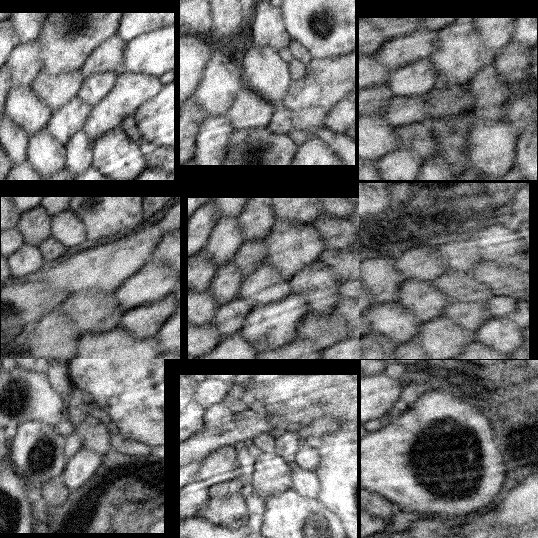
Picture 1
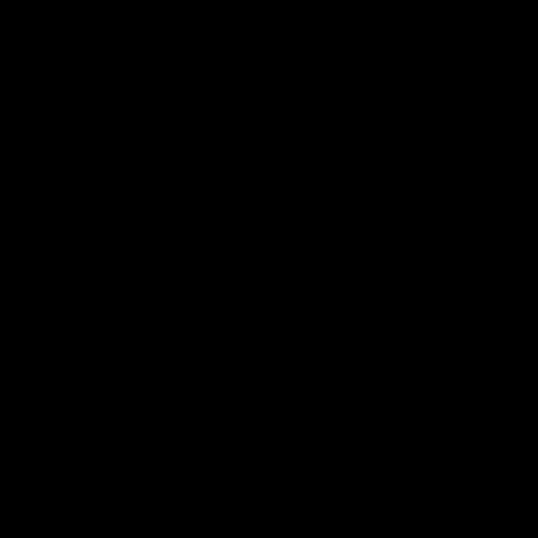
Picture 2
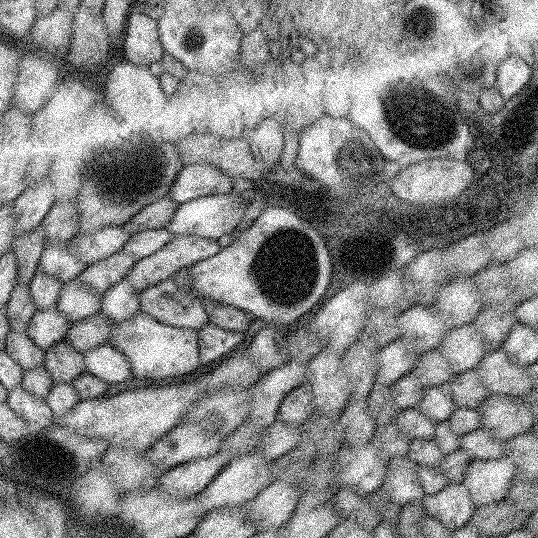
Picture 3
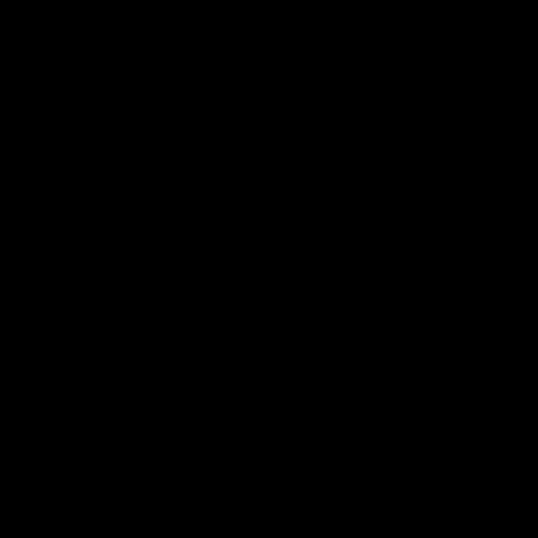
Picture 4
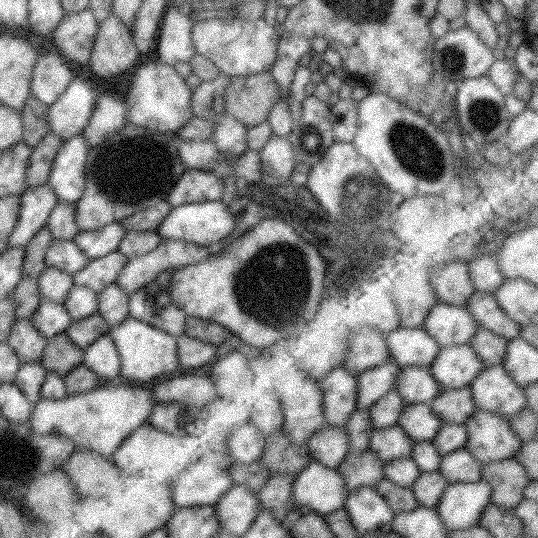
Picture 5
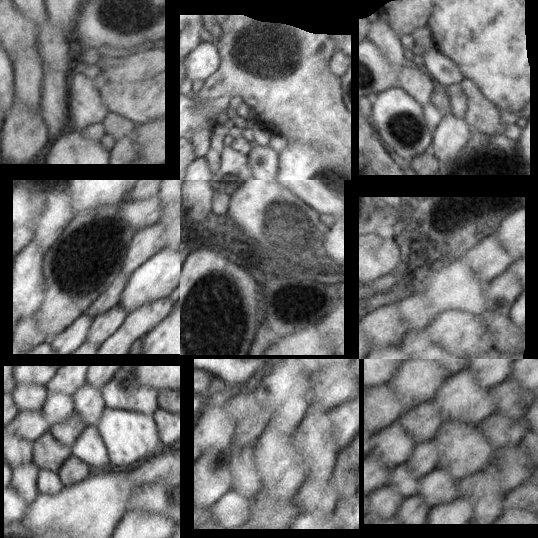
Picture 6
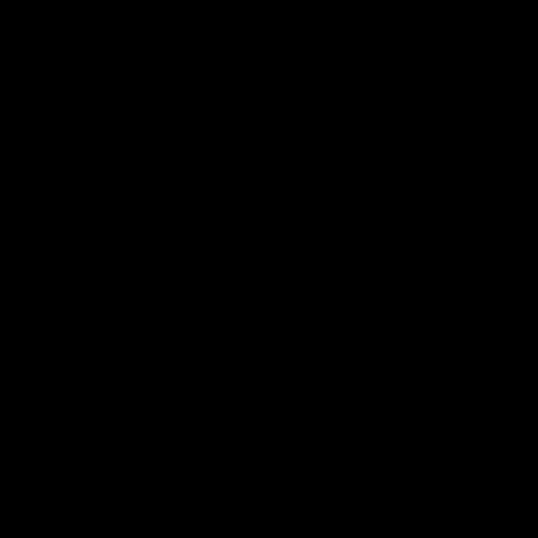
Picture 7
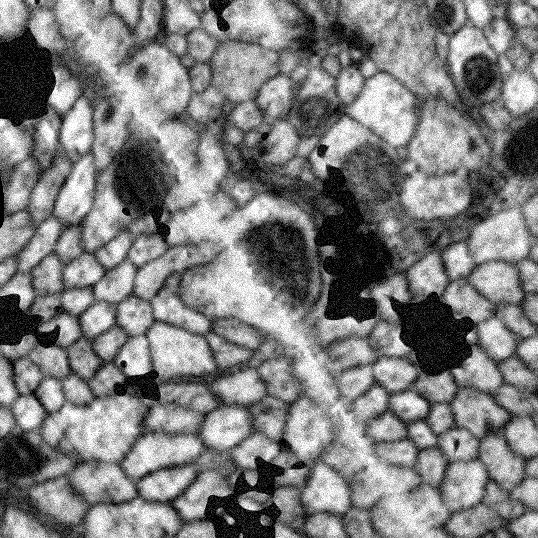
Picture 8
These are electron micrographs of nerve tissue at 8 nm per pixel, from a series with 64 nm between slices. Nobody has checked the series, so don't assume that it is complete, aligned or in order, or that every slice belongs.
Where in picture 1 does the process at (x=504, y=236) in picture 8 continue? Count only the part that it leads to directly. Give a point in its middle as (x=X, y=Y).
(x=503, y=246)

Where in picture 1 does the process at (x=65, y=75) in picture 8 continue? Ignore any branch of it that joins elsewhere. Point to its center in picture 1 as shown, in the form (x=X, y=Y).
(x=187, y=60)

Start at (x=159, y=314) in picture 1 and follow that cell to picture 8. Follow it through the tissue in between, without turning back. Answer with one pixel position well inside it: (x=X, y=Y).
(x=165, y=486)

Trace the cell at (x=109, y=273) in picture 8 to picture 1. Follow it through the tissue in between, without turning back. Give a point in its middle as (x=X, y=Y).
(x=75, y=115)

